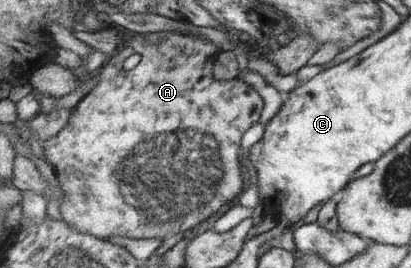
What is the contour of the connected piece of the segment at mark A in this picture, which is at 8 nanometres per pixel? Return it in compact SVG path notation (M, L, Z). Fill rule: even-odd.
M179 29L175 31L161 31L161 35L163 35L161 41L154 43L146 37L145 33L135 33L134 31L128 30L125 31L122 35L123 41L120 44L120 48L108 61L106 66L98 73L99 84L89 94L87 94L79 104L76 105L73 117L71 117L71 121L69 121L69 125L67 125L66 129L59 136L45 143L42 143L41 140L39 140L39 134L37 134L37 132L33 132L33 130L27 132L32 132L32 136L42 144L48 161L50 161L51 165L58 171L58 178L61 181L63 189L65 189L65 193L67 193L65 201L61 203L61 213L63 219L70 222L71 226L73 226L77 232L91 233L92 236L103 237L104 240L113 236L119 237L119 235L133 239L153 239L153 237L164 238L171 236L172 234L189 231L189 229L193 229L195 225L207 221L211 215L213 215L213 217L219 217L219 213L223 213L223 209L227 209L227 205L235 205L235 201L239 201L239 197L247 191L247 169L243 169L243 137L247 137L247 133L251 133L251 129L255 129L255 122L259 121L259 117L263 117L263 109L267 109L267 97L263 97L263 93L259 93L259 87L252 88L249 84L237 77L230 80L215 79L215 75L213 75L213 66L217 59L217 47L215 47L215 44L211 41L211 38L207 37L207 35L202 35L192 31L181 31ZM135 53L140 54L142 57L140 64L131 70L125 69L123 64L127 59L129 59L129 57L131 57L131 55L135 55Z

